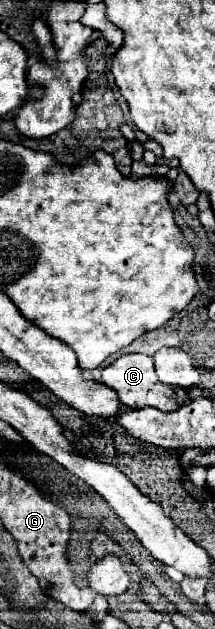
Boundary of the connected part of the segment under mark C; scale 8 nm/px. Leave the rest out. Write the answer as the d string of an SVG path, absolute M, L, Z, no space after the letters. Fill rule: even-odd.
M122 355L120 359L116 359L114 363L110 363L108 367L102 369L102 383L112 387L120 401L130 407L130 409L144 409L144 407L154 407L160 411L174 411L178 407L182 407L188 401L188 393L186 389L180 387L170 387L158 381L156 373L154 373L154 363L148 355Z

